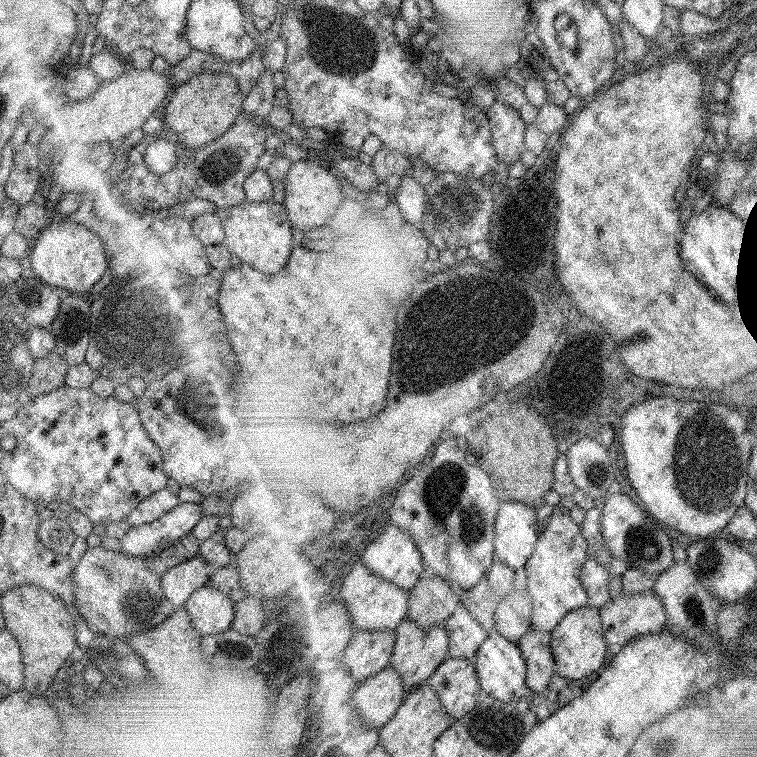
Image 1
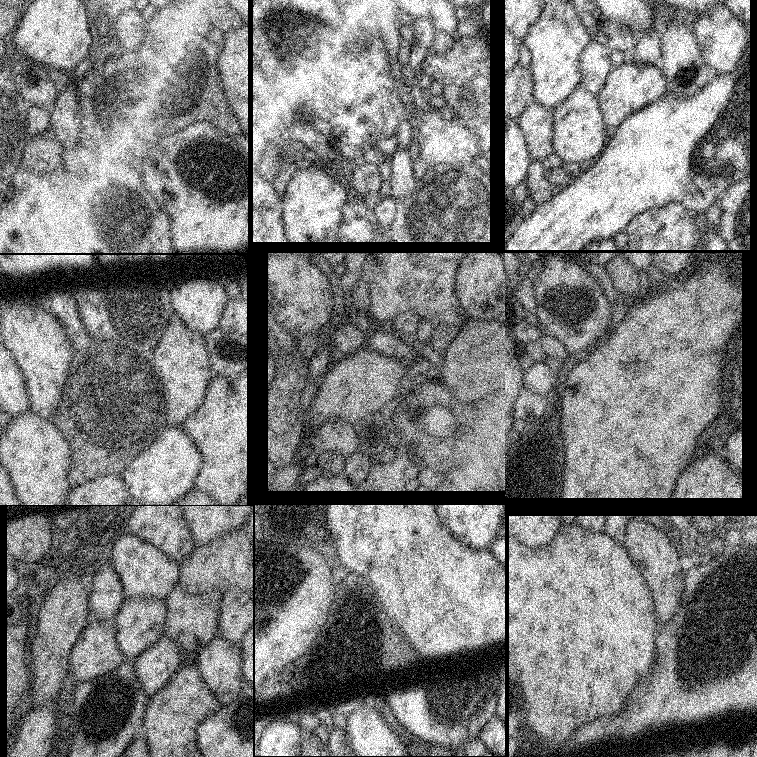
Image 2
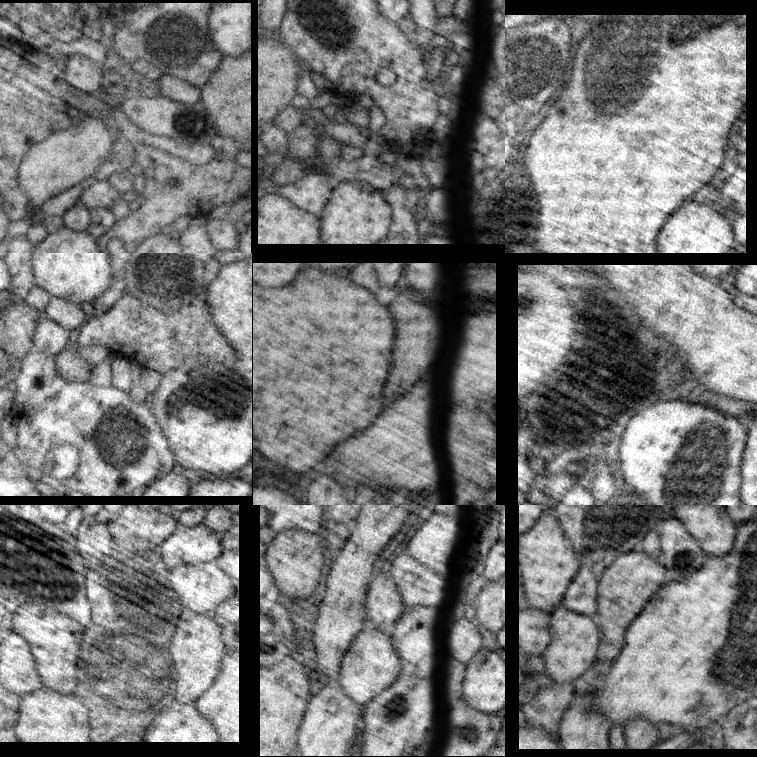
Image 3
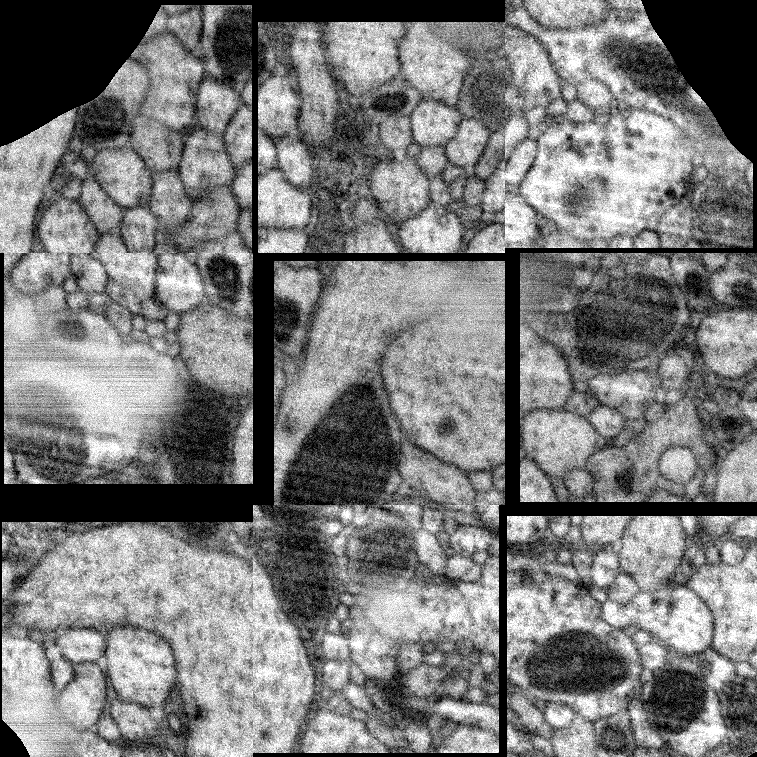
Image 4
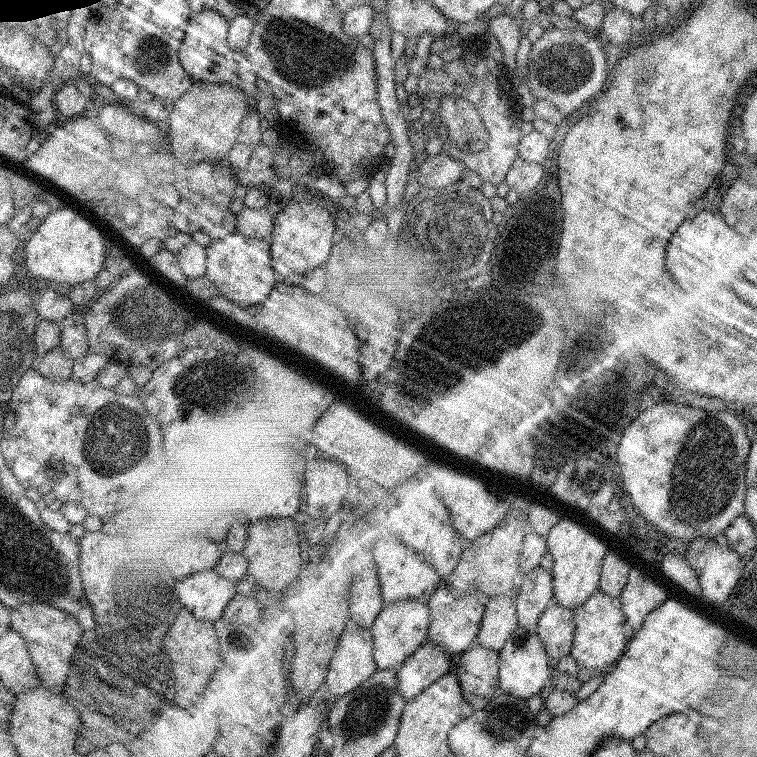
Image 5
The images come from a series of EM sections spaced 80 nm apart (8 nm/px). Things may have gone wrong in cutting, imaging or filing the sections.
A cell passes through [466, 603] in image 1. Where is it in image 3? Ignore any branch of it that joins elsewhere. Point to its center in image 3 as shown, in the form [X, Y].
[463, 641]

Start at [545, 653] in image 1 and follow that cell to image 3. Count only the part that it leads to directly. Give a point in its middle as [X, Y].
[528, 630]

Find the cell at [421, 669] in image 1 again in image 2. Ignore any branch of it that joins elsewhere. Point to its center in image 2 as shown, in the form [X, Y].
[191, 622]

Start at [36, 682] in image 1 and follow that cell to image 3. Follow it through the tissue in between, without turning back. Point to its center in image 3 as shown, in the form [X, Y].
[56, 638]

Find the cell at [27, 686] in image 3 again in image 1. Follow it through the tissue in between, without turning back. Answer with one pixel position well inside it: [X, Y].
[4, 657]

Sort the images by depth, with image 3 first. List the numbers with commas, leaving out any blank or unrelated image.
3, 5, 2, 4, 1

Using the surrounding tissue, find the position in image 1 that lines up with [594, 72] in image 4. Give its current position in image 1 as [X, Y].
[48, 553]

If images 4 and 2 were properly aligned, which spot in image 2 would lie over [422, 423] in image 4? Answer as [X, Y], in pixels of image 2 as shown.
[642, 618]

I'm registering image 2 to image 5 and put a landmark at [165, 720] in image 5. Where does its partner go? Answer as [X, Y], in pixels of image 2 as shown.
[161, 446]

